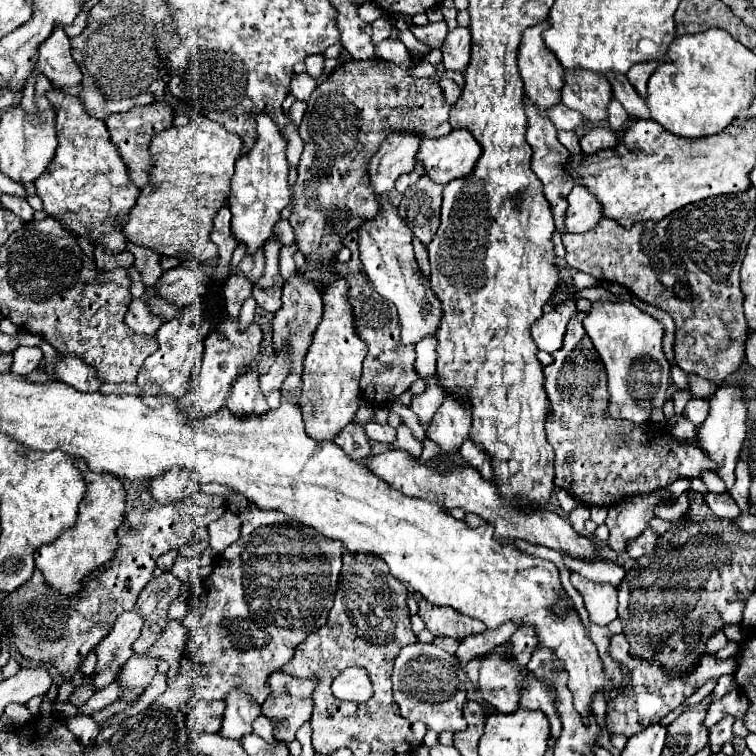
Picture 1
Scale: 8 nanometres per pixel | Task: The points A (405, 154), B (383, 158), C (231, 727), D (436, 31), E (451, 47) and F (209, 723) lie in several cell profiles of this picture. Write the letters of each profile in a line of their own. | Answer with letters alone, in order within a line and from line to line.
A B
C
D
E
F

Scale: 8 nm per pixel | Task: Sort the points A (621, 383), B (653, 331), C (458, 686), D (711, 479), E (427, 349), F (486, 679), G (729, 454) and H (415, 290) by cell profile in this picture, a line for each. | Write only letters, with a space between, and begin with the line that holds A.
A B
C
D
E
F
G
H

